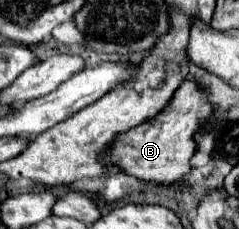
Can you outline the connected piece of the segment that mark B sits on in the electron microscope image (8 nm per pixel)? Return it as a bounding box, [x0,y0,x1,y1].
[105,79,213,185]

